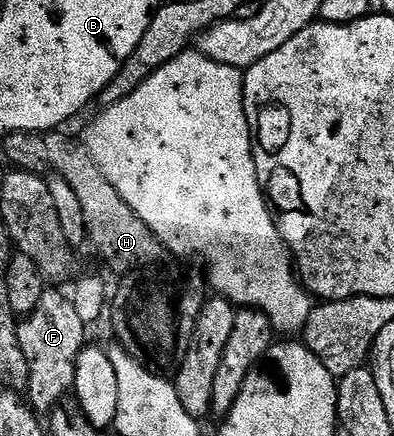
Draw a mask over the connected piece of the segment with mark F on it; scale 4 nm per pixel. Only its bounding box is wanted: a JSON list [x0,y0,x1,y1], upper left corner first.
[16,290,86,414]

